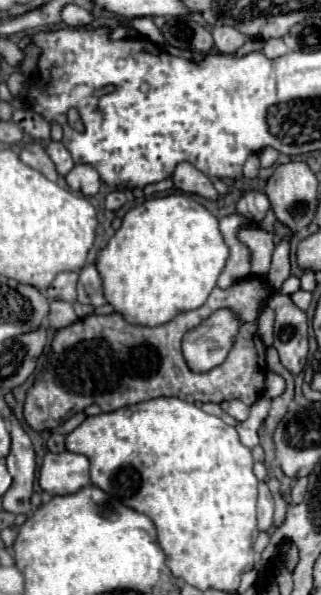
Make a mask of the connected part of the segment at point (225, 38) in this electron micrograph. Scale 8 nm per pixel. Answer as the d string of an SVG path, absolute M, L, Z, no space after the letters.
M214 27L212 29L212 37L214 37L214 45L220 53L236 53L242 45L244 45L244 35L240 35L240 31L236 31L234 27Z

